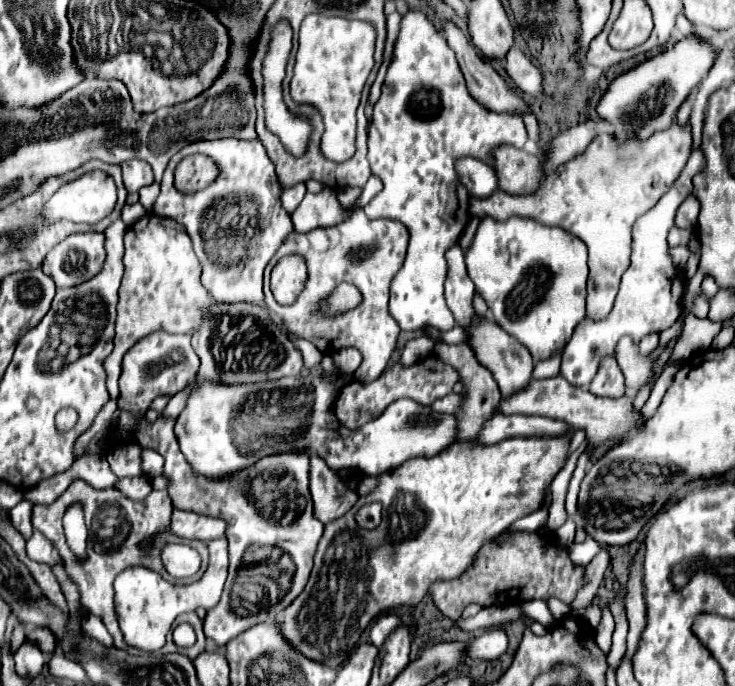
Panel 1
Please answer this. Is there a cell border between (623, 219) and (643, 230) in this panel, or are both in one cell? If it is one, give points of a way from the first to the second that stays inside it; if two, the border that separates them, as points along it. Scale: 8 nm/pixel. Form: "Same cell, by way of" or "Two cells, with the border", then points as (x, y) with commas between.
Two cells, with the border (628, 267), (632, 251), (631, 237), (634, 224), (642, 214), (653, 208), (663, 196)

